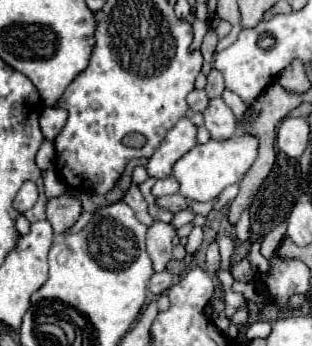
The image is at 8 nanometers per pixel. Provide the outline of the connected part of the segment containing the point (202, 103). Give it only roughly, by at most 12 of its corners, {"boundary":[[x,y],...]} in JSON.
{"boundary":[[194,89],[188,95],[192,111],[204,111],[208,105],[206,91]]}

